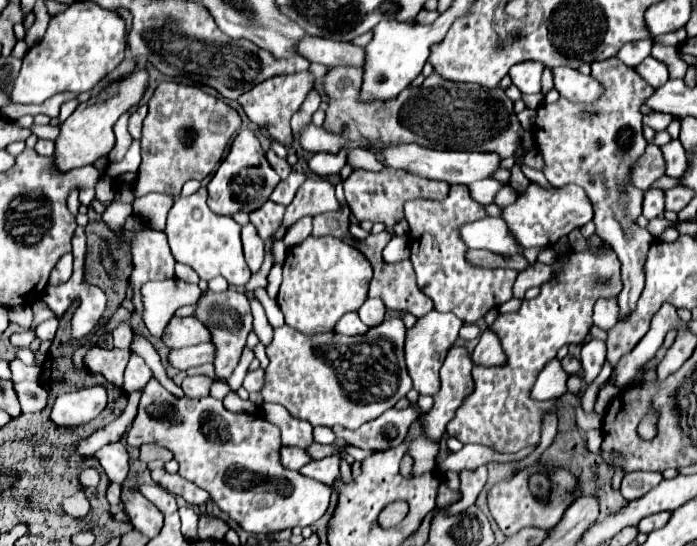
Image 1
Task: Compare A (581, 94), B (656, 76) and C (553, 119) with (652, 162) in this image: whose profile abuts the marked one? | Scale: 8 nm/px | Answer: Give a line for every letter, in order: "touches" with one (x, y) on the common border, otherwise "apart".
A: apart
B: apart
C: touches (635, 166)

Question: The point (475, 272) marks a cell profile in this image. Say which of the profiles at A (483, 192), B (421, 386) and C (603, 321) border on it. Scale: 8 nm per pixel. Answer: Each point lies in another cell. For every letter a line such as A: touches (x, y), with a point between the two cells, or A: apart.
A: touches (475, 198)
B: touches (452, 313)
C: apart

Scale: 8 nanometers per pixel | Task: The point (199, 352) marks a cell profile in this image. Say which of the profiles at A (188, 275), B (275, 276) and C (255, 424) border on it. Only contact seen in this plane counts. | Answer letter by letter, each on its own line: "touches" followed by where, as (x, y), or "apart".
A: apart
B: apart
C: apart

